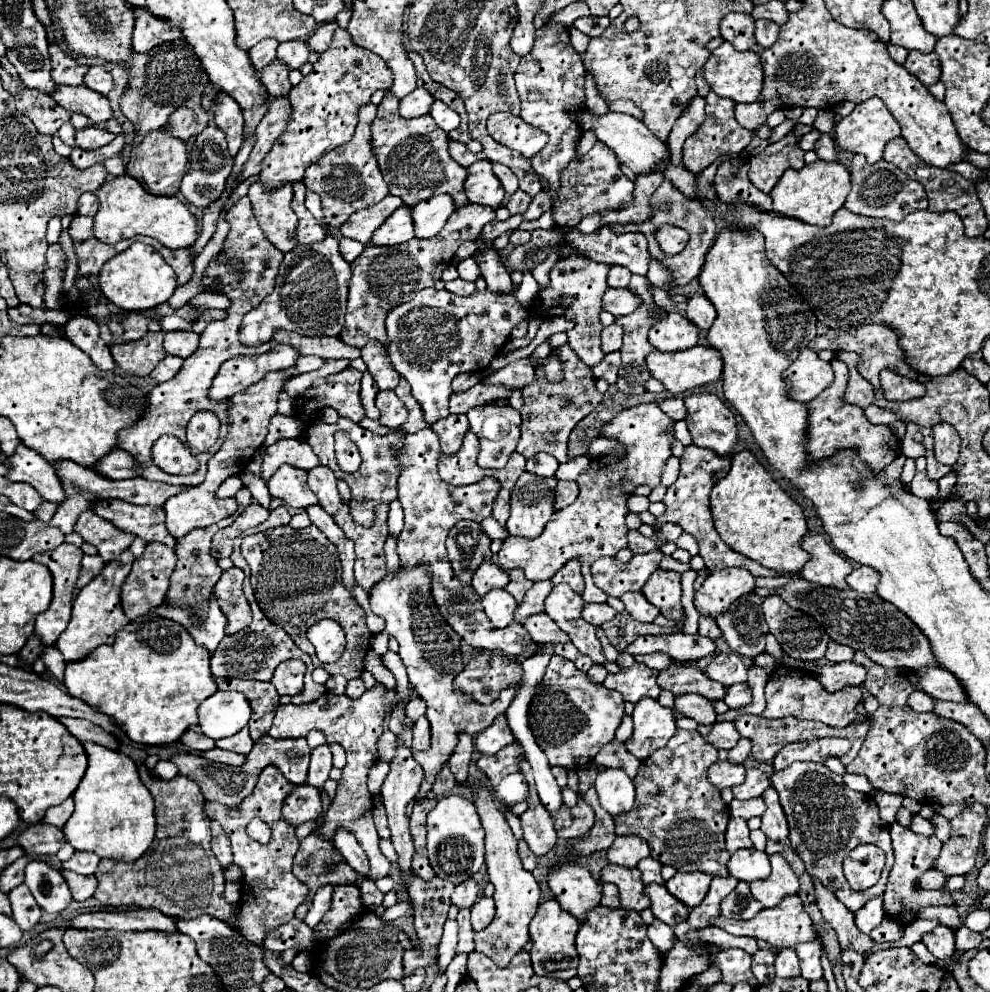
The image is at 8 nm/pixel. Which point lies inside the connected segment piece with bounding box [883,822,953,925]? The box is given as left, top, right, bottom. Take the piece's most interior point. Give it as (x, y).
(914, 853)

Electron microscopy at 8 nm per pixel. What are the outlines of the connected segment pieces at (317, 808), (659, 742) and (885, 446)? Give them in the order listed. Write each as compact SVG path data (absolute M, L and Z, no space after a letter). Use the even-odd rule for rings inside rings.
M299 785L293 789L293 795L285 799L283 815L289 819L289 823L301 825L305 821L317 819L323 811L323 797L321 791L311 785Z
M645 697L635 705L633 723L635 731L625 745L637 759L647 759L653 751L665 747L677 731L673 711L651 697Z
M833 359L831 367L835 371L835 381L823 393L819 393L813 401L807 403L807 409L809 409L807 443L805 443L807 459L811 459L811 463L819 463L833 457L841 449L857 449L859 459L877 475L877 471L883 471L901 453L899 451L901 443L889 431L887 425L869 423L867 417L863 415L863 409L859 409L857 405L849 405L841 399L841 391L845 391L845 383L849 379L849 369L839 359Z

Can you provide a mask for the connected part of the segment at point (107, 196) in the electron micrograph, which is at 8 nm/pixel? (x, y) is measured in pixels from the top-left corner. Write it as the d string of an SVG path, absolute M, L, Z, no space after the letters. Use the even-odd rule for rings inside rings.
M131 175L109 179L97 193L99 211L95 215L95 237L103 243L115 245L119 239L131 239L135 235L149 235L161 241L169 249L191 247L197 241L197 221L177 197L155 197L147 193Z

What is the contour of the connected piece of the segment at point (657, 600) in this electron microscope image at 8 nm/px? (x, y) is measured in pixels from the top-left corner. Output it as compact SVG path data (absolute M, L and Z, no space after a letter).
M657 569L643 585L643 595L667 619L683 619L681 605L681 575Z

